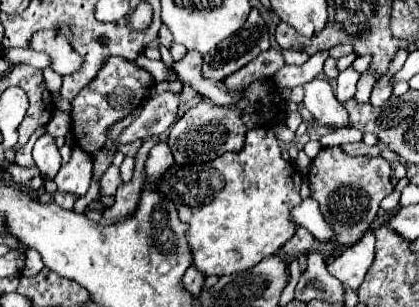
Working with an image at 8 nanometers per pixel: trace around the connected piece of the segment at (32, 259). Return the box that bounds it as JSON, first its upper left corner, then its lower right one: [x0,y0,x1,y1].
[22,251,44,277]

